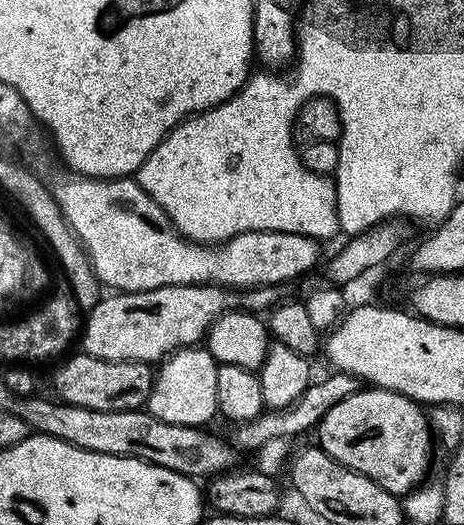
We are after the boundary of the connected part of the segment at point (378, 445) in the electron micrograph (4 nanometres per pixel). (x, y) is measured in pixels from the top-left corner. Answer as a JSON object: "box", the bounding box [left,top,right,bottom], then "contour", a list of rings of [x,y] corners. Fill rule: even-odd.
{"box":[318,388,434,496],"contour":[[[361,388],[320,421],[318,445],[346,468],[374,480],[386,492],[407,496],[425,481],[432,462],[434,431],[425,407],[393,390]]]}

